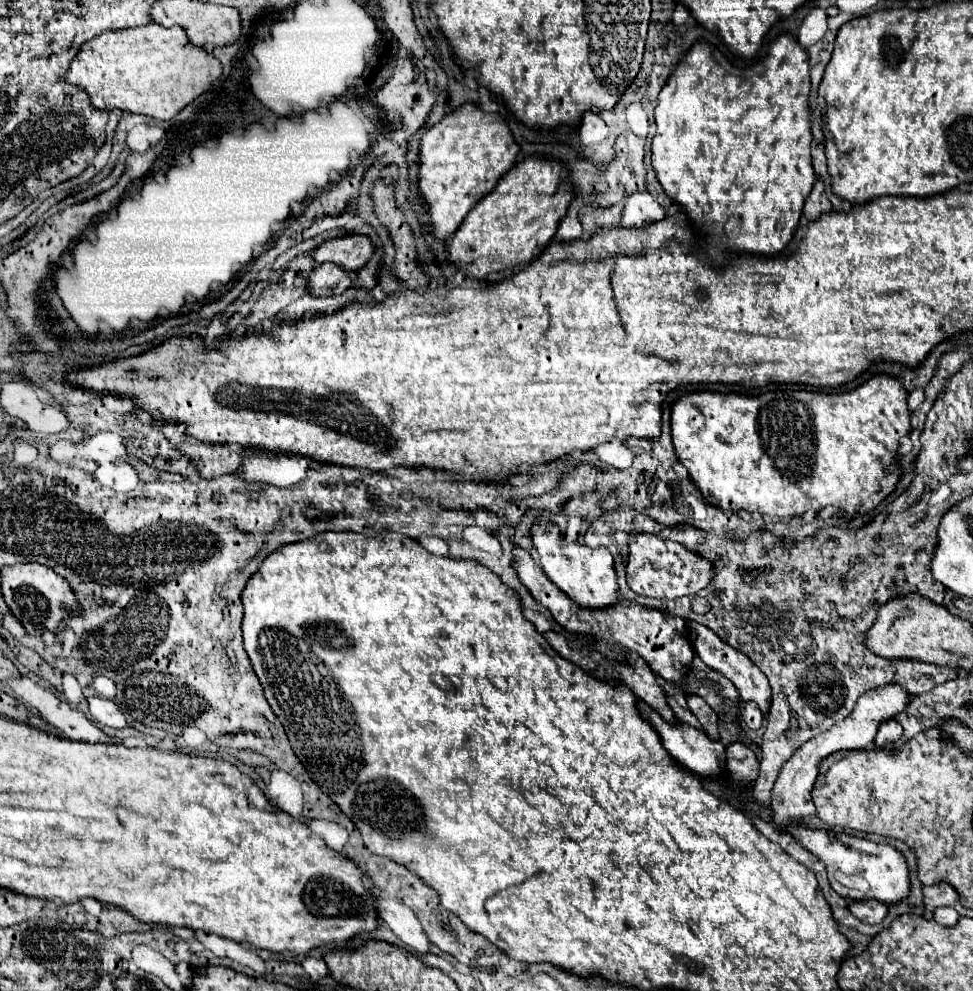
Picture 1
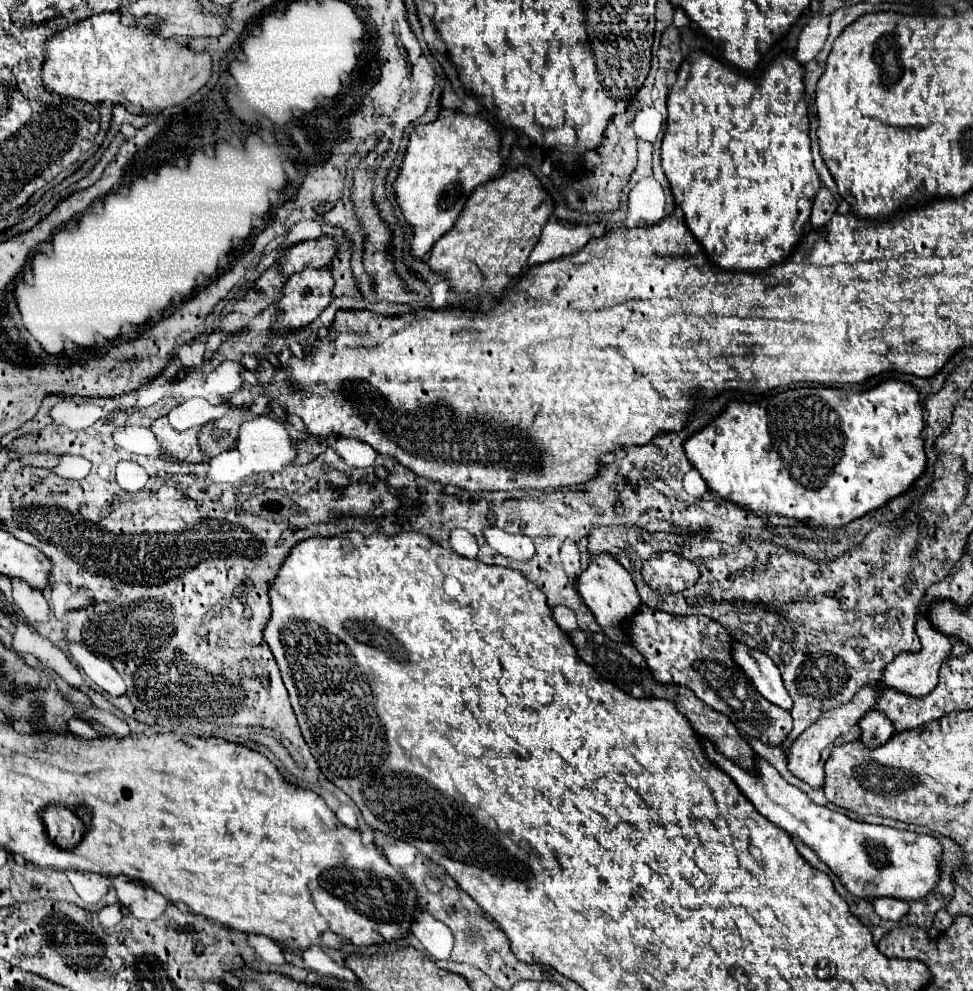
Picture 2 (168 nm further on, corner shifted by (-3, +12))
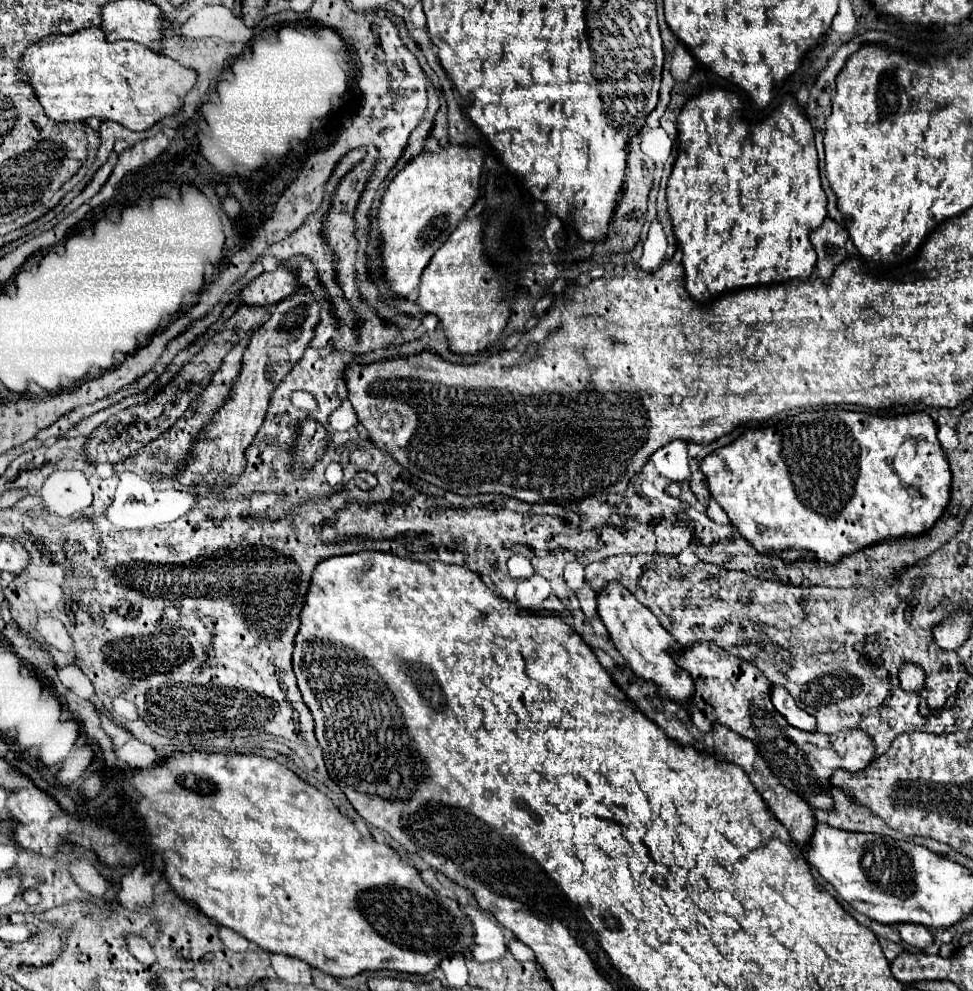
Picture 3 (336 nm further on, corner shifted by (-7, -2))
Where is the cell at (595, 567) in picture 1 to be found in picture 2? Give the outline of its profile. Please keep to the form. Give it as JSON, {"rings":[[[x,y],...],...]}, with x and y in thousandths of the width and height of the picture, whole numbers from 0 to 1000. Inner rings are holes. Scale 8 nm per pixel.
{"rings":[[[620,556],[620,558],[605,562],[605,572],[597,580],[591,582],[591,588],[593,588],[595,602],[605,613],[605,617],[612,621],[612,627],[624,639],[624,643],[628,643],[630,647],[642,649],[644,643],[638,633],[644,627],[644,623],[649,623],[649,619],[653,619],[653,615],[659,610],[653,588],[649,580],[644,578],[644,574],[636,570],[636,566],[628,558]]]}

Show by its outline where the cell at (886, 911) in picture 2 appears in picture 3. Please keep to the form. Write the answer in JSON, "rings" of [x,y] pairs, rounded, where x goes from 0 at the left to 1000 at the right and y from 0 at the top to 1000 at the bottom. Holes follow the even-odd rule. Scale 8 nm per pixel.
{"rings":[[[928,931],[928,935],[922,935],[922,939],[926,941],[926,948],[938,956],[945,958],[953,958],[955,954],[959,954],[959,939],[953,935],[940,935],[940,931],[932,933]]]}

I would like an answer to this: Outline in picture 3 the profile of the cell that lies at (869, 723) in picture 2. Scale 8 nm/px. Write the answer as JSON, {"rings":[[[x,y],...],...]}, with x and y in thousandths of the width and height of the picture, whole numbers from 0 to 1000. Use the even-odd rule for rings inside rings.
{"rings":[[[714,649],[710,655],[702,655],[698,661],[698,673],[710,677],[714,685],[714,709],[708,711],[710,728],[723,740],[729,740],[735,730],[749,734],[751,738],[772,746],[786,766],[788,774],[803,786],[803,790],[817,802],[825,804],[834,814],[856,816],[854,784],[858,776],[873,780],[887,778],[899,766],[899,754],[887,738],[862,738],[862,742],[827,740],[813,734],[792,709],[792,689],[772,669],[764,669],[747,657],[735,653],[735,649]]]}

